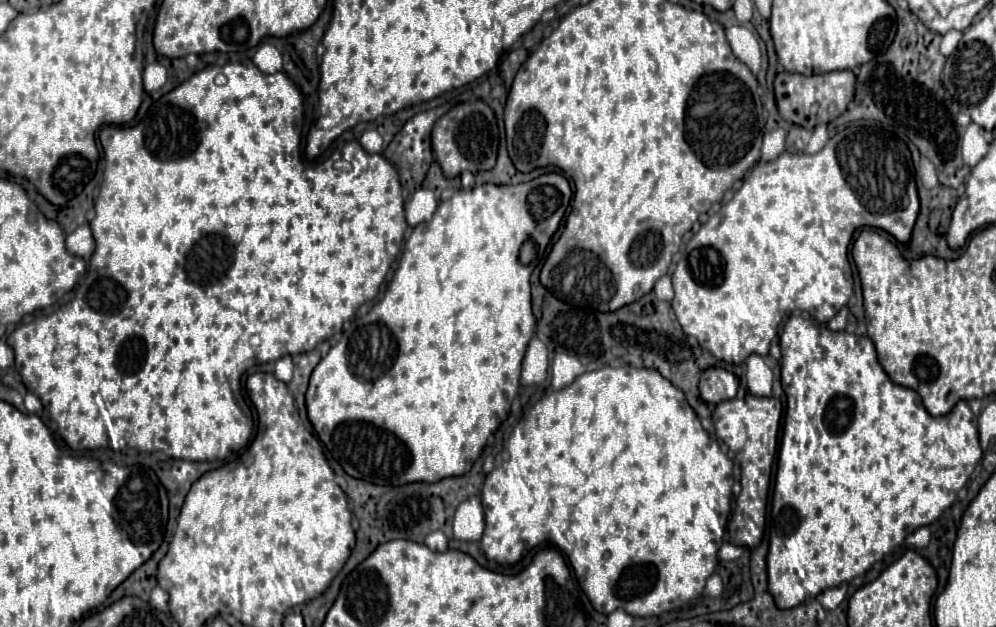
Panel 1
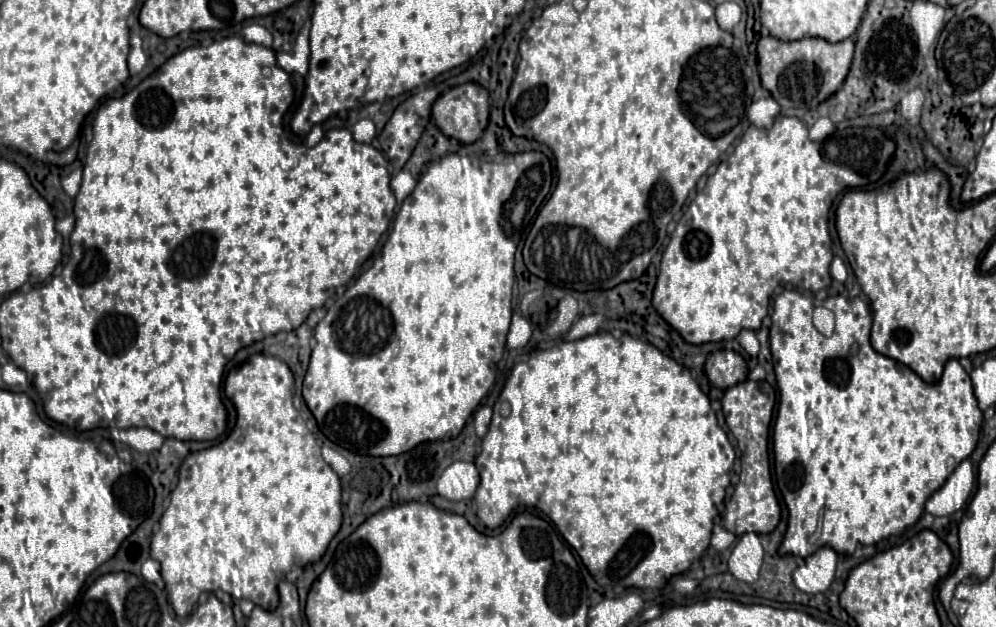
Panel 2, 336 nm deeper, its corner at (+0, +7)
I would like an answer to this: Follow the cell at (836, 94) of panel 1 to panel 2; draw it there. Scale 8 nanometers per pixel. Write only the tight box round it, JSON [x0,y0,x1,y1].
[758,36,854,108]

